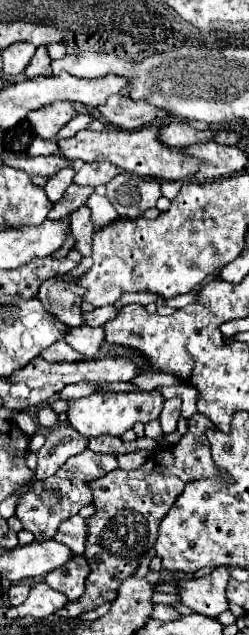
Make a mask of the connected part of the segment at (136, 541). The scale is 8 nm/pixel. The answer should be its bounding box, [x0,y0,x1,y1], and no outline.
[56,413,232,617]

